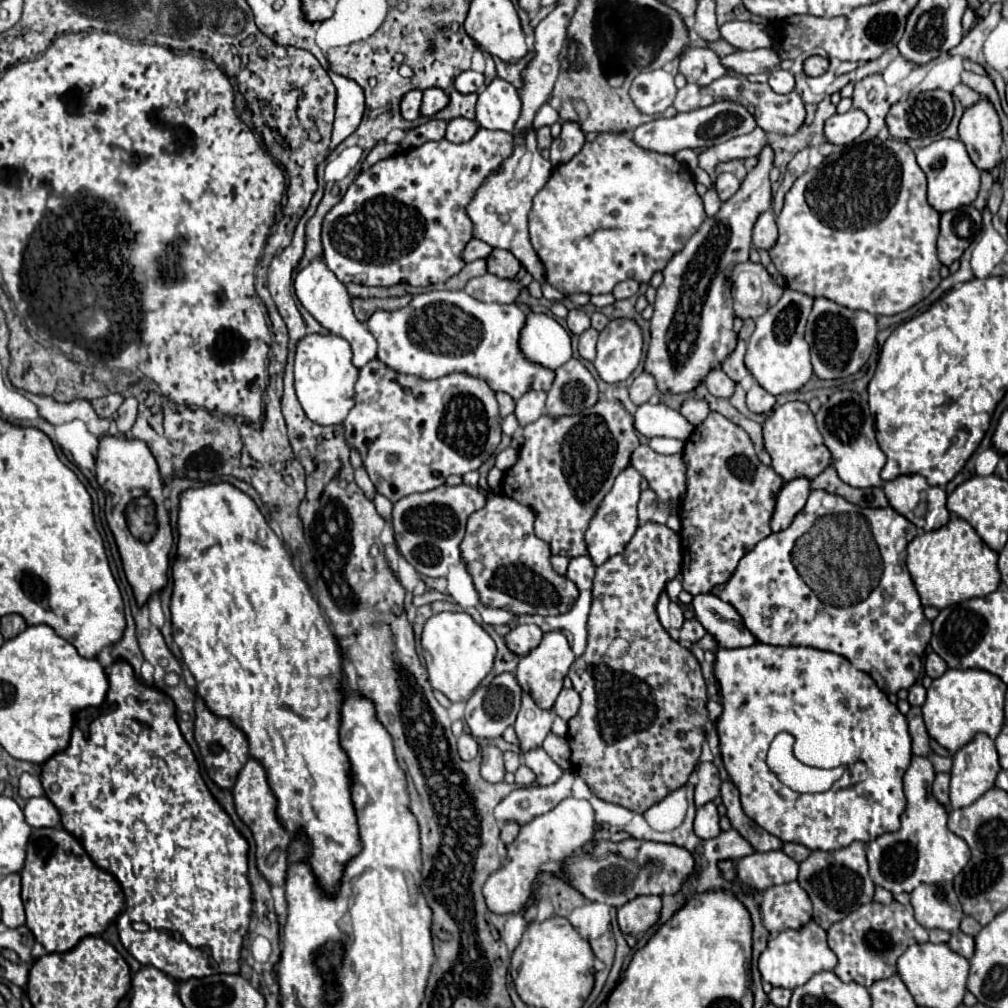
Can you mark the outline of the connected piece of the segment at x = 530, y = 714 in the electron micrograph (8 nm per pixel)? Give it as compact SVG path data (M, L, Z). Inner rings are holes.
M523 693L523 705L515 721L515 731L519 737L521 751L531 751L543 745L545 737L551 733L553 719L557 715L553 711L543 711L539 709L529 695Z

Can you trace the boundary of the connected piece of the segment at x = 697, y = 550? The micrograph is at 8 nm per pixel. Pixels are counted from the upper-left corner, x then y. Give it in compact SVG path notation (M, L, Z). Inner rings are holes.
M709 413L707 419L693 429L693 435L685 441L685 463L687 463L687 493L679 505L681 517L681 547L683 547L683 589L691 595L711 593L717 585L727 583L737 563L747 555L759 541L771 535L769 521L775 509L777 491L783 485L783 479L767 465L757 459L749 435L729 419L719 413Z

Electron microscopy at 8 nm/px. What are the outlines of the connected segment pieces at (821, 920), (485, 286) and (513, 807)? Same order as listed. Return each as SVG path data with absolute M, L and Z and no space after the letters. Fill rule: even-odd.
M855 841L849 847L835 851L813 851L809 859L799 865L799 885L807 891L813 903L813 921L821 929L829 929L833 923L845 919L845 915L873 899L875 885L867 871L865 843Z
M485 273L481 277L475 277L467 283L465 293L473 295L475 299L481 299L485 303L515 303L521 289L525 289L533 277L527 273L521 281L515 279L499 279L497 275Z
M565 771L563 777L549 787L531 785L515 789L495 807L495 819L517 821L519 825L525 825L529 819L551 811L557 803L561 803L561 799L569 797L573 779L575 775L571 771Z

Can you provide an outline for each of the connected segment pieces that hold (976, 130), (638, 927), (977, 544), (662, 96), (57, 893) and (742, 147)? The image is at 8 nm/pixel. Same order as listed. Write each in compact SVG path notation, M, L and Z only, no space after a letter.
M979 99L973 107L965 109L961 123L959 123L959 139L965 143L967 153L979 171L991 171L1003 161L1003 155L1001 155L1003 139L1001 139L999 117L987 99Z
M643 895L621 905L617 911L617 921L623 933L639 935L649 931L659 921L659 915L661 915L661 897Z
M951 519L945 527L917 535L907 545L907 569L923 605L945 609L949 605L985 597L999 589L997 553L989 549L977 531L963 519Z
M655 69L637 75L633 81L629 95L641 113L653 115L663 113L673 105L677 87L673 83L673 75L665 69Z
M33 829L21 871L21 899L27 927L49 953L65 953L87 935L101 935L125 909L121 885L101 871L65 829Z
M757 127L747 135L739 135L717 147L705 149L699 155L699 167L703 167L711 177L715 177L715 165L719 161L757 157L763 151L763 147L767 147L767 145L769 145L769 135L761 127Z

